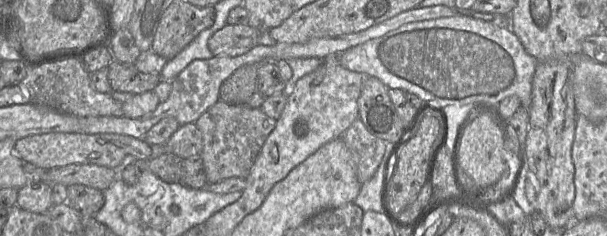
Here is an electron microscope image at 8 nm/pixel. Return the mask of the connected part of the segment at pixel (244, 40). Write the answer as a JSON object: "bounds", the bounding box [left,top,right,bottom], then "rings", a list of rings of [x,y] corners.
{"bounds":[208,24,260,56],"rings":[[[226,24],[210,37],[208,47],[214,56],[240,56],[259,45],[260,34],[248,24]]]}

